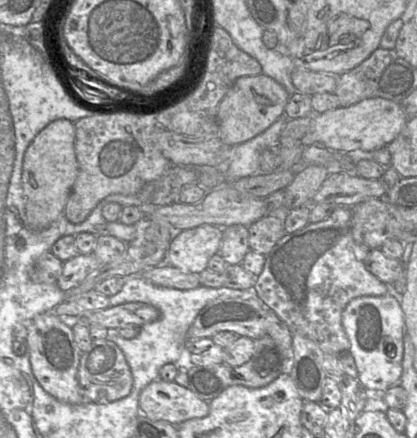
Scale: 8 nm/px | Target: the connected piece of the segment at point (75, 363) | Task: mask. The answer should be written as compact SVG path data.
M54 311L38 314L31 319L26 345L32 373L48 394L72 405L89 402L84 398L78 381L81 351L75 343L71 328Z

